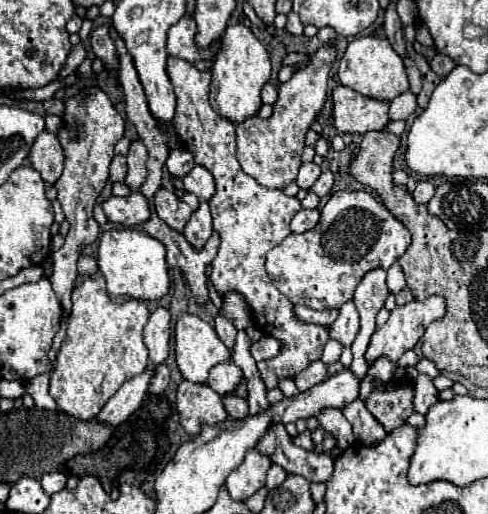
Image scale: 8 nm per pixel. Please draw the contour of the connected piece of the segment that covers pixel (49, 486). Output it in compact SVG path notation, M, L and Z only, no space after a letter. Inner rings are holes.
M51 472L51 474L45 474L45 476L41 478L41 486L43 486L43 490L45 490L49 496L55 494L55 492L59 492L59 490L63 490L65 484L67 484L67 476L61 474L61 472Z

